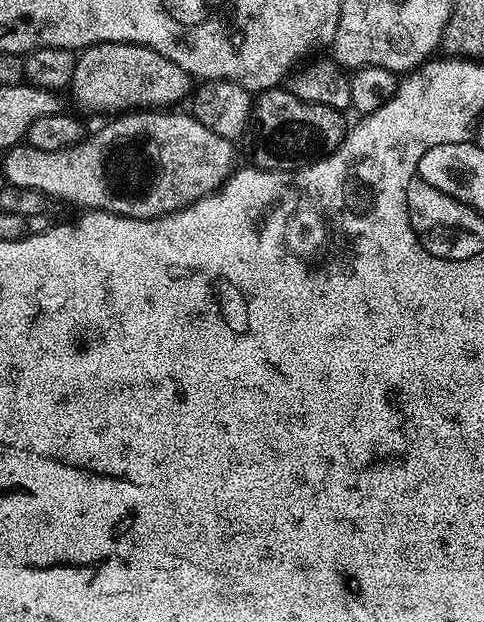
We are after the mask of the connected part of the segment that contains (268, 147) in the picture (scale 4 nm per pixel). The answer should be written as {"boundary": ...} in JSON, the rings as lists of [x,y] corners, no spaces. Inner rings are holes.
{"boundary":[[[286,88],[259,91],[254,98],[250,123],[254,131],[251,165],[258,170],[294,170],[333,154],[344,142],[344,117],[334,108],[298,100]]]}

